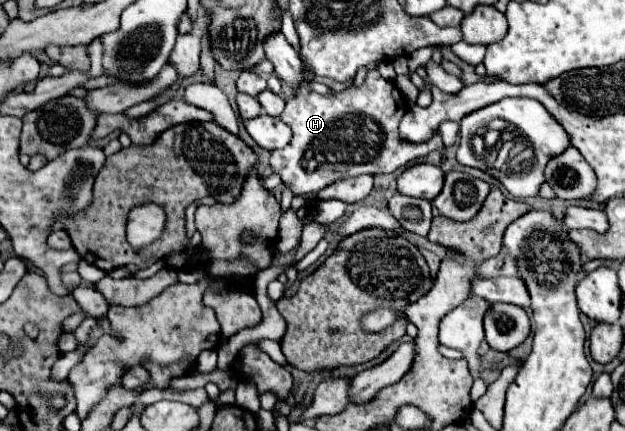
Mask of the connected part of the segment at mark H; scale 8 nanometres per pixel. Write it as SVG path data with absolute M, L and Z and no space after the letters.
M370 70L366 74L366 80L362 86L351 86L348 89L337 92L332 96L323 96L310 92L308 84L302 84L302 90L286 102L284 112L280 114L280 120L292 128L292 140L282 150L274 150L270 156L272 170L282 178L284 188L290 188L294 196L304 196L316 190L326 188L338 178L350 178L360 174L390 174L402 166L406 166L410 160L426 156L432 150L444 150L442 138L434 136L424 146L410 146L410 142L402 142L398 138L398 122L402 120L402 114L408 110L400 90L394 86L394 82L384 80L378 70Z

